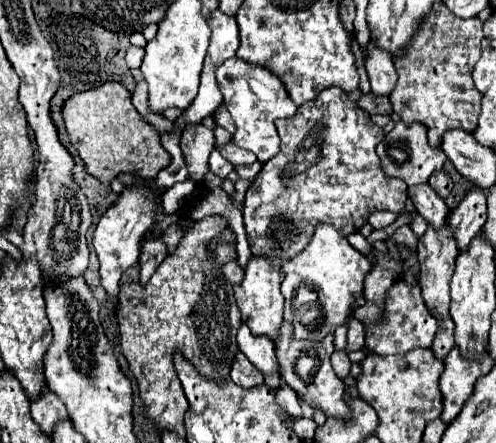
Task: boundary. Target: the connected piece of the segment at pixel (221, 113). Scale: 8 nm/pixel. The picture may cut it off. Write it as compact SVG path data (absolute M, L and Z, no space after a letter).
M219 104L219 106L217 106L217 110L215 110L213 118L215 118L217 126L225 128L225 130L227 130L227 132L231 132L231 134L235 132L235 124L233 124L231 114L229 114L229 110L227 110L227 106L225 106L225 104Z

